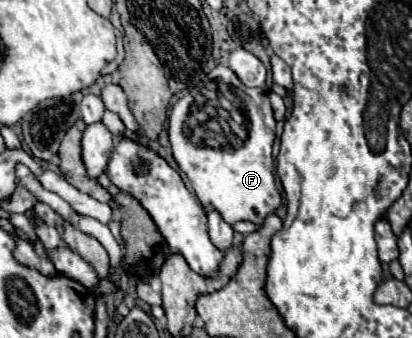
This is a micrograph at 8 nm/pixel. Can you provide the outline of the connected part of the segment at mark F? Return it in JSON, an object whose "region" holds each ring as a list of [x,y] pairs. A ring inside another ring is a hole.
{"region":[[[216,66],[208,76],[212,80],[222,80],[224,84],[230,84],[232,88],[236,88],[236,92],[244,96],[246,108],[242,104],[242,98],[232,90],[228,116],[222,116],[222,128],[216,128],[218,136],[202,136],[200,142],[194,144],[192,140],[188,140],[188,136],[184,136],[183,130],[184,118],[189,114],[192,106],[192,94],[180,98],[168,117],[168,136],[174,160],[178,162],[180,170],[188,176],[206,212],[218,210],[228,224],[248,220],[256,226],[262,226],[264,218],[276,212],[276,208],[282,204],[282,196],[274,184],[272,142],[276,138],[276,120],[272,116],[268,92],[264,90],[264,94],[258,94],[258,98],[252,98],[252,94],[248,94],[248,88],[238,82],[238,78],[230,72],[228,66]],[[244,112],[248,112],[248,124],[246,124]],[[204,144],[210,148],[204,148]],[[224,148],[226,150],[232,148],[232,152],[224,152]]]}

